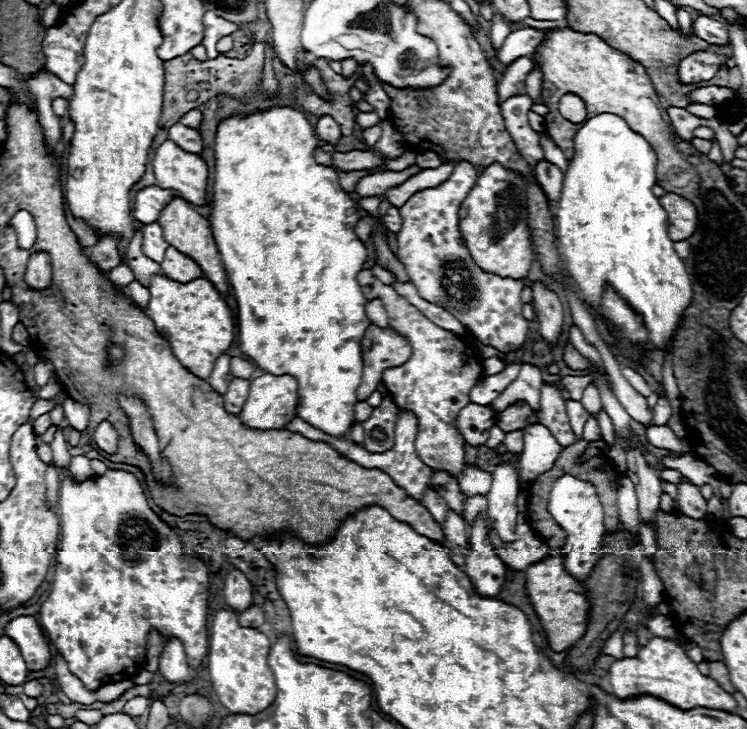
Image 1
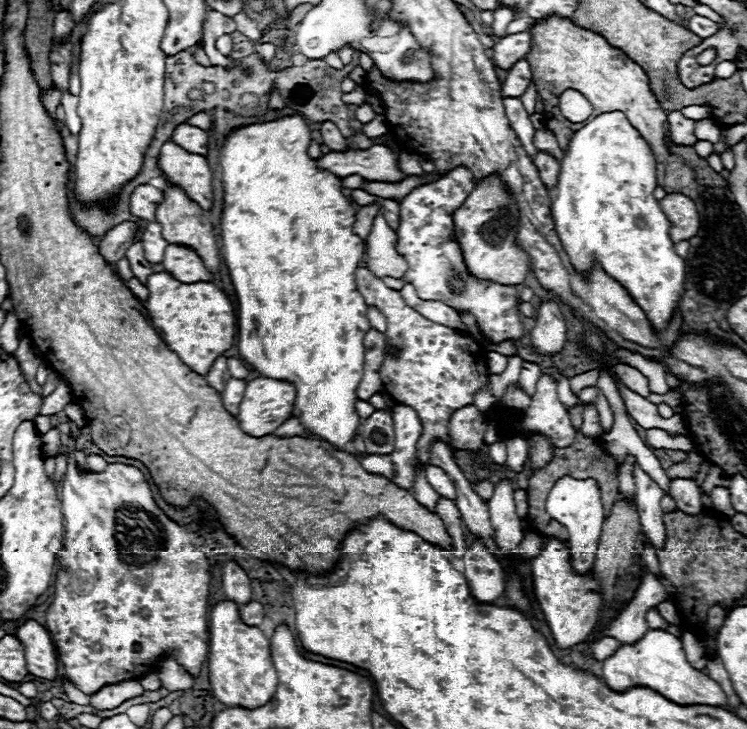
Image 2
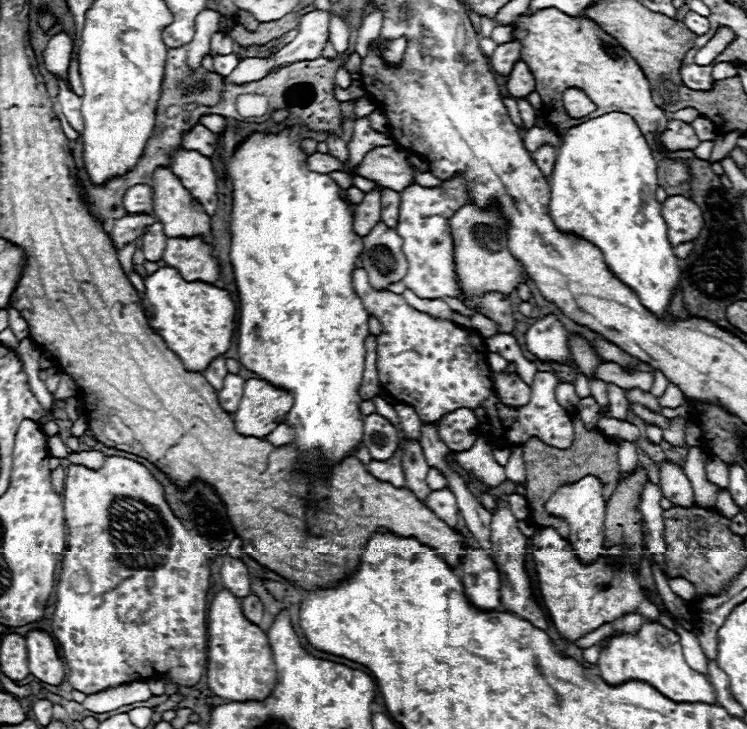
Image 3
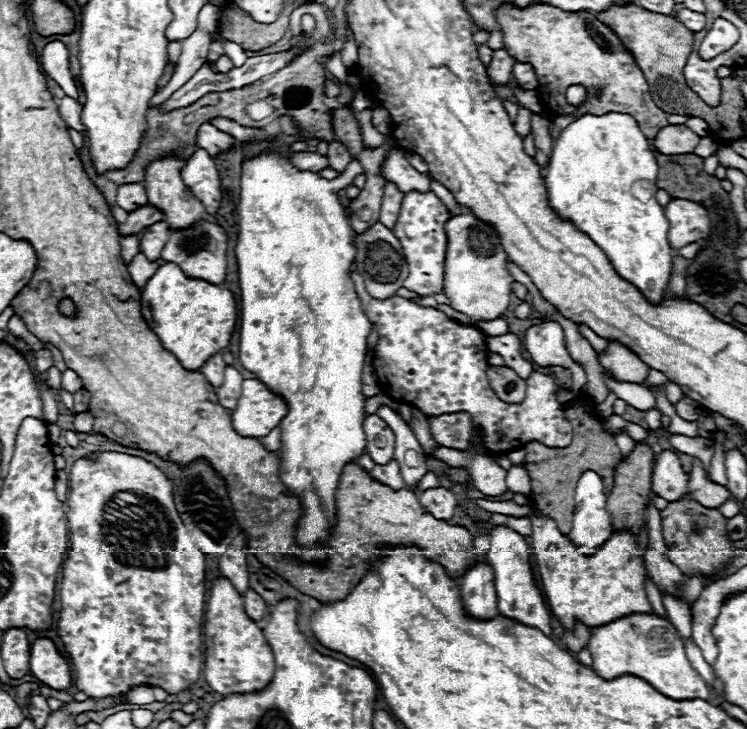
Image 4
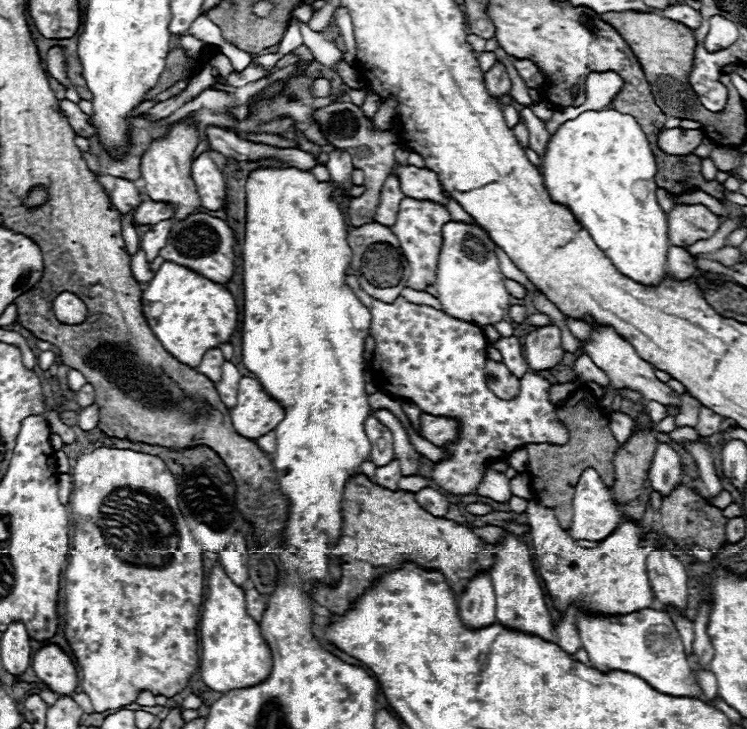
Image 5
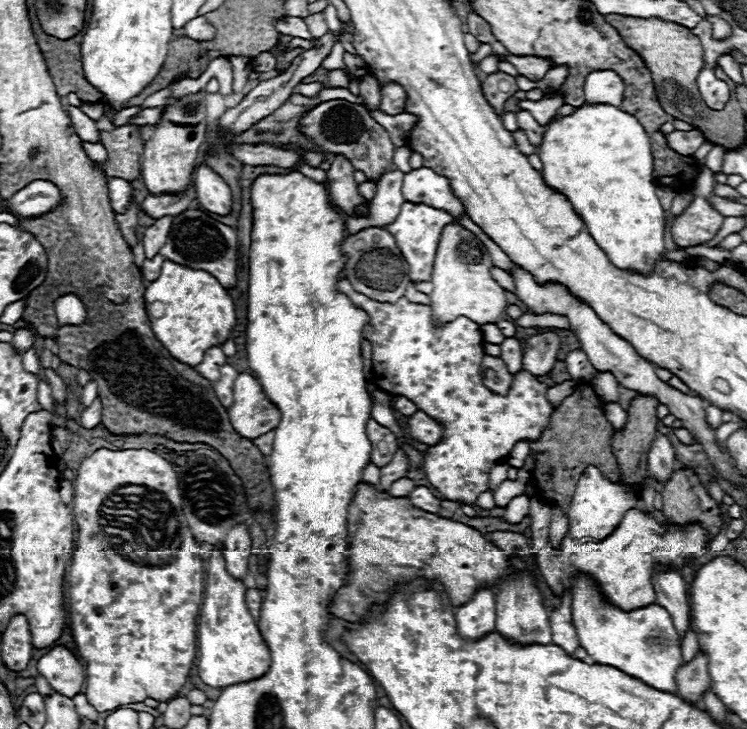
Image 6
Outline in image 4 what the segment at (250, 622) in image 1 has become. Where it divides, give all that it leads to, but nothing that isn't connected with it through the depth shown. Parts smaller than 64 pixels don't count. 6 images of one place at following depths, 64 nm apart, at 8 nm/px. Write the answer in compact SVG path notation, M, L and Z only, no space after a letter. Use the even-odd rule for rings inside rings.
M248 590L244 594L244 610L254 622L260 622L266 614L266 602L254 590Z

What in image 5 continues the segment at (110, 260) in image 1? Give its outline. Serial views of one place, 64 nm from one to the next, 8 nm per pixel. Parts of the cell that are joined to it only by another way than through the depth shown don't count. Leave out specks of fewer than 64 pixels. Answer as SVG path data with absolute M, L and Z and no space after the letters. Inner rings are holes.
M144 200L138 208L134 208L134 222L136 224L156 224L158 220L168 220L172 218L176 208L166 202L154 202L154 200Z

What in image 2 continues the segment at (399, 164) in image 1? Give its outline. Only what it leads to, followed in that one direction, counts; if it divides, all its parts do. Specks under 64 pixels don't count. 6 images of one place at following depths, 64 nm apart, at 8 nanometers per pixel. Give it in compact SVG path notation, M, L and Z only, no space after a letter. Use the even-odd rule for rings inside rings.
M402 152L398 164L400 164L402 172L406 172L406 176L424 176L426 174L422 170L420 162L418 162L418 156L414 152Z

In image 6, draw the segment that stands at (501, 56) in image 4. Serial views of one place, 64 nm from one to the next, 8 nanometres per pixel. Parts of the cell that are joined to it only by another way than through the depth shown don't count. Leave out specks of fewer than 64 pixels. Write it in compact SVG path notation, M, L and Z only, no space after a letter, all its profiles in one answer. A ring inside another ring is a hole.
M504 72L490 74L482 82L482 92L484 92L484 98L488 100L488 104L494 108L494 112L498 116L504 116L504 102L518 92L516 78L510 74L504 74Z

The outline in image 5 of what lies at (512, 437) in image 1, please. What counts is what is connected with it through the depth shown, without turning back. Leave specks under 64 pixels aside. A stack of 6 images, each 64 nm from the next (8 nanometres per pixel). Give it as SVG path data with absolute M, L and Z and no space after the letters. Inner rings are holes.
M516 476L516 478L512 478L510 486L512 486L514 496L526 498L526 500L532 500L534 498L534 490L532 490L532 484L530 484L530 478L528 476Z

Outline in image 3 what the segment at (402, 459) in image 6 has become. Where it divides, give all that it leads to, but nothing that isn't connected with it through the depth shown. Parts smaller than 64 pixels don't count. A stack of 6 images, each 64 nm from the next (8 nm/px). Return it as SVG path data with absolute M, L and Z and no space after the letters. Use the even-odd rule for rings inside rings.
M396 452L390 460L386 460L386 462L372 460L372 462L366 466L366 470L368 470L374 478L378 478L378 480L382 480L382 482L390 482L390 484L396 486L396 488L404 488L404 486L406 486L404 472L402 472L402 464L400 464L400 454L398 454L398 452Z

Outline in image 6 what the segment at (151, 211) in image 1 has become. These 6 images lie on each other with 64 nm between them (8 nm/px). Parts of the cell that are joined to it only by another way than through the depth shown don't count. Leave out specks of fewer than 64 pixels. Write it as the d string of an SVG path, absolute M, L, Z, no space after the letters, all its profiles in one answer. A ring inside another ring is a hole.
M112 178L108 184L108 198L110 198L110 206L116 214L124 212L130 204L130 198L132 198L130 182L126 182L122 178Z

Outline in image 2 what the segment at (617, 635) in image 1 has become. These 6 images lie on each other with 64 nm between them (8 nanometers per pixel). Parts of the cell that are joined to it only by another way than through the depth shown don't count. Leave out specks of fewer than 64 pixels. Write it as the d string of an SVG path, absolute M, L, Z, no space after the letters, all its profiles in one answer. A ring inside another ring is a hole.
M602 638L602 640L598 640L598 642L594 642L590 646L590 652L592 652L592 656L596 660L604 660L606 656L610 656L614 652L614 648L618 648L618 640L614 640L614 638Z

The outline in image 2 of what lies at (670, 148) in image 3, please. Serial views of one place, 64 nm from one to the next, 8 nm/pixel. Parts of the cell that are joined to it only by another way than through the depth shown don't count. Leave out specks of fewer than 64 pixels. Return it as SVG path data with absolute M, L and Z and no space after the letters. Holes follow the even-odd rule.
M678 110L668 114L668 124L670 124L670 140L678 146L693 146L697 141L694 136L695 121L684 118Z

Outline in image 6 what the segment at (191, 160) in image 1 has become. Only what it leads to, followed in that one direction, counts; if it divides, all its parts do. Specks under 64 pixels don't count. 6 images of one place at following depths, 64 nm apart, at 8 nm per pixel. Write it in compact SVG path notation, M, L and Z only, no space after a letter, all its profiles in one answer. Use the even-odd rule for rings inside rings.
M202 164L194 180L196 180L196 198L206 212L220 216L228 216L232 212L232 204L234 204L232 192L218 174L214 174L208 166Z

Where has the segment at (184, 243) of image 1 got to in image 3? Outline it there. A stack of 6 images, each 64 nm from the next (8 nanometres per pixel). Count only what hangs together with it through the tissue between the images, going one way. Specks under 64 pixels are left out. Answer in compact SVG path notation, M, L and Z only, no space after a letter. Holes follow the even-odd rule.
M158 166L152 174L152 190L154 190L154 214L166 228L166 236L196 236L210 234L210 216L204 212L202 204L190 196L190 192L182 186L178 176L170 170L170 166Z

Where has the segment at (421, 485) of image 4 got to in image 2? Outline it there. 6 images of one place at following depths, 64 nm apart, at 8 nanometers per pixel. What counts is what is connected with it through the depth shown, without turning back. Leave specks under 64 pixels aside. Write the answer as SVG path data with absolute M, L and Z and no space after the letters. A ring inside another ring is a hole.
M426 466L426 480L430 482L430 486L442 494L442 496L450 496L454 500L456 492L454 492L454 486L452 482L448 480L448 476L438 468L438 466Z

